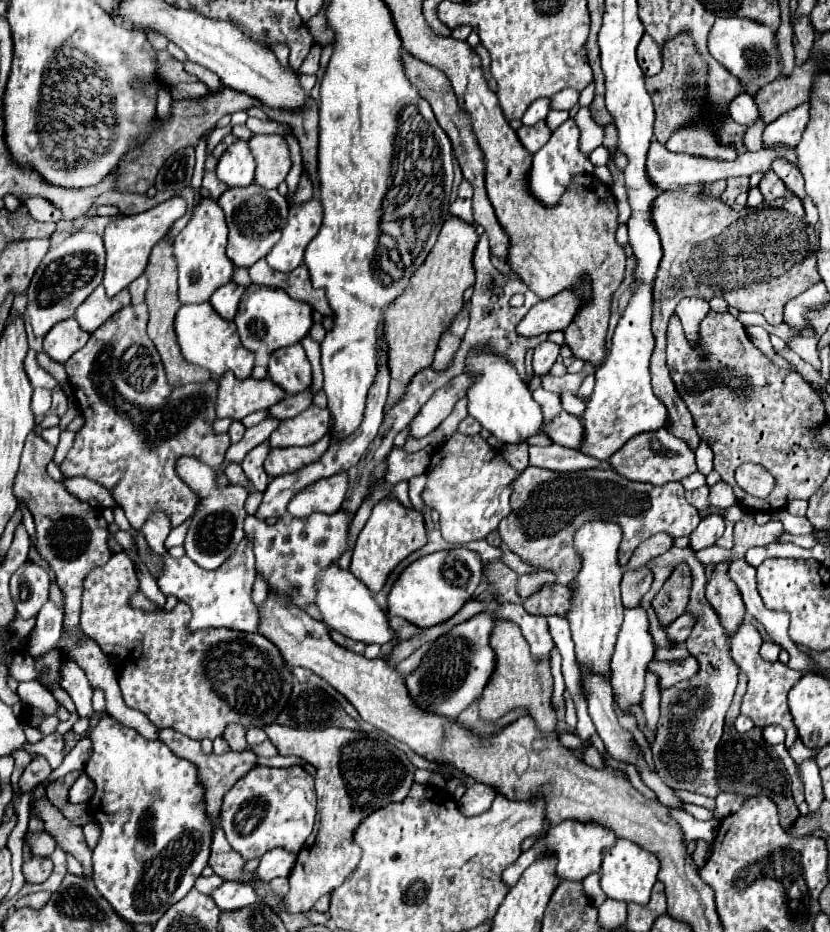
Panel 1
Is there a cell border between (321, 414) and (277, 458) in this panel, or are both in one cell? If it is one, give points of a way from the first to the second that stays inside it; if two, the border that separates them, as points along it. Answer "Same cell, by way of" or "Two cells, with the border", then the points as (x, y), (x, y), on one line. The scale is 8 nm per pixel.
Two cells, with the border (271, 448), (295, 448), (313, 445), (316, 444), (316, 441), (320, 441), (320, 439), (322, 439), (322, 437), (324, 437), (326, 433), (330, 432)

